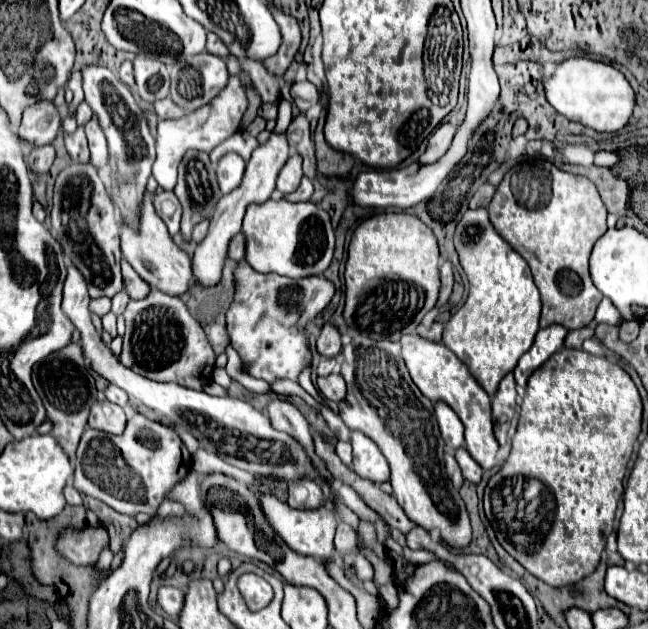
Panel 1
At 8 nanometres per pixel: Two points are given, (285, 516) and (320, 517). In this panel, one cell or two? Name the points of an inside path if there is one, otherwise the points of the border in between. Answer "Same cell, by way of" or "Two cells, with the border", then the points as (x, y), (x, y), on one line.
Same cell, by way of (295, 529)

